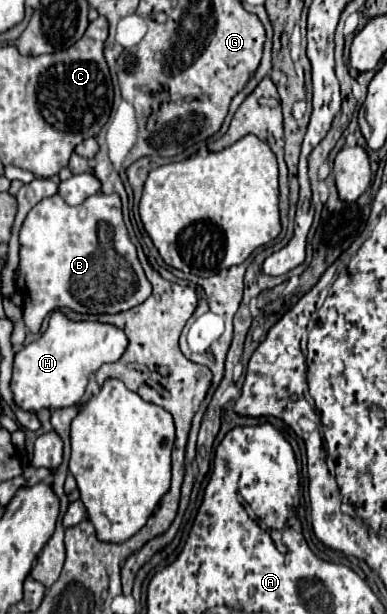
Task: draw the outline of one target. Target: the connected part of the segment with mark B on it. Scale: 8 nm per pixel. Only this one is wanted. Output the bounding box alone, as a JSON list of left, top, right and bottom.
[17,193,151,333]

